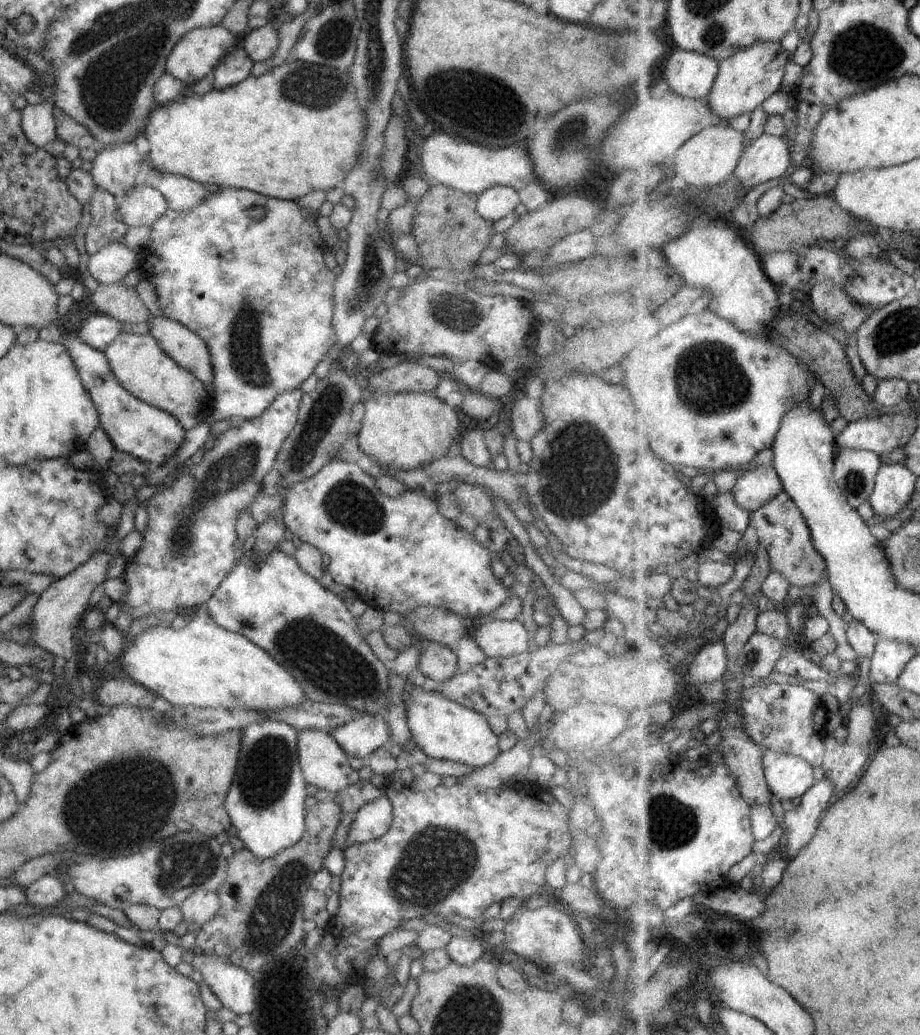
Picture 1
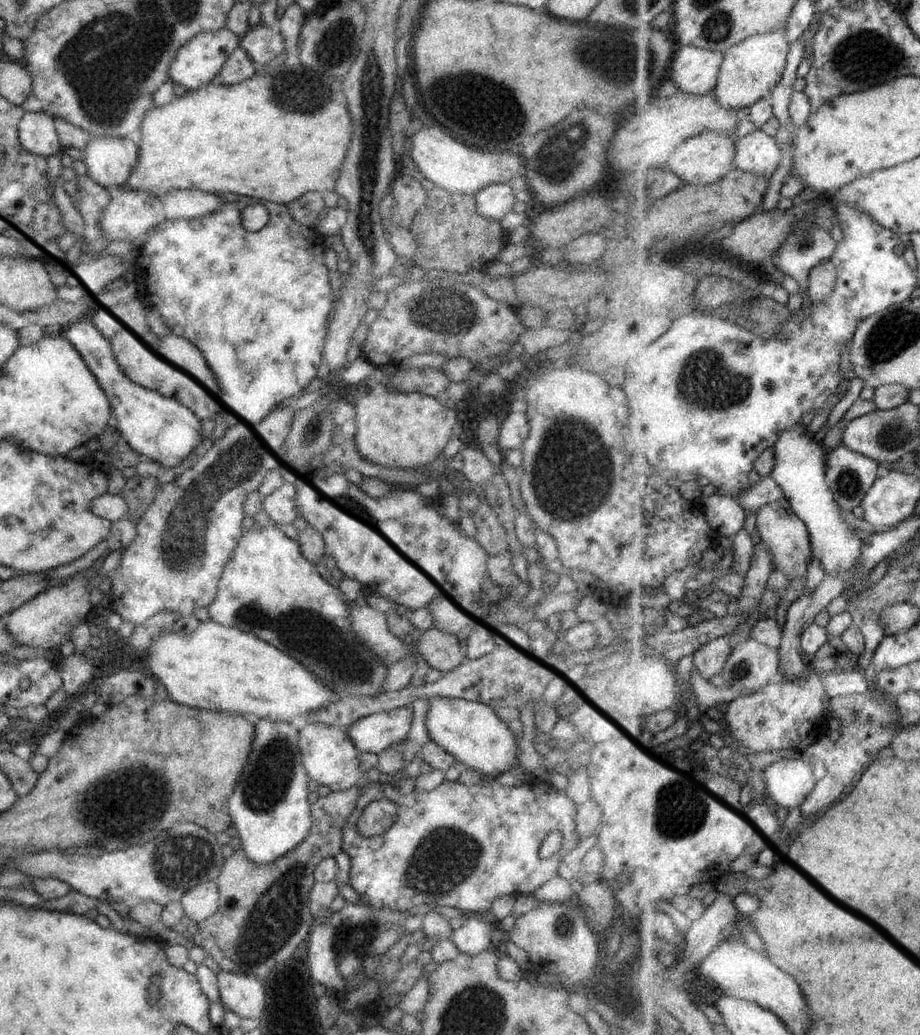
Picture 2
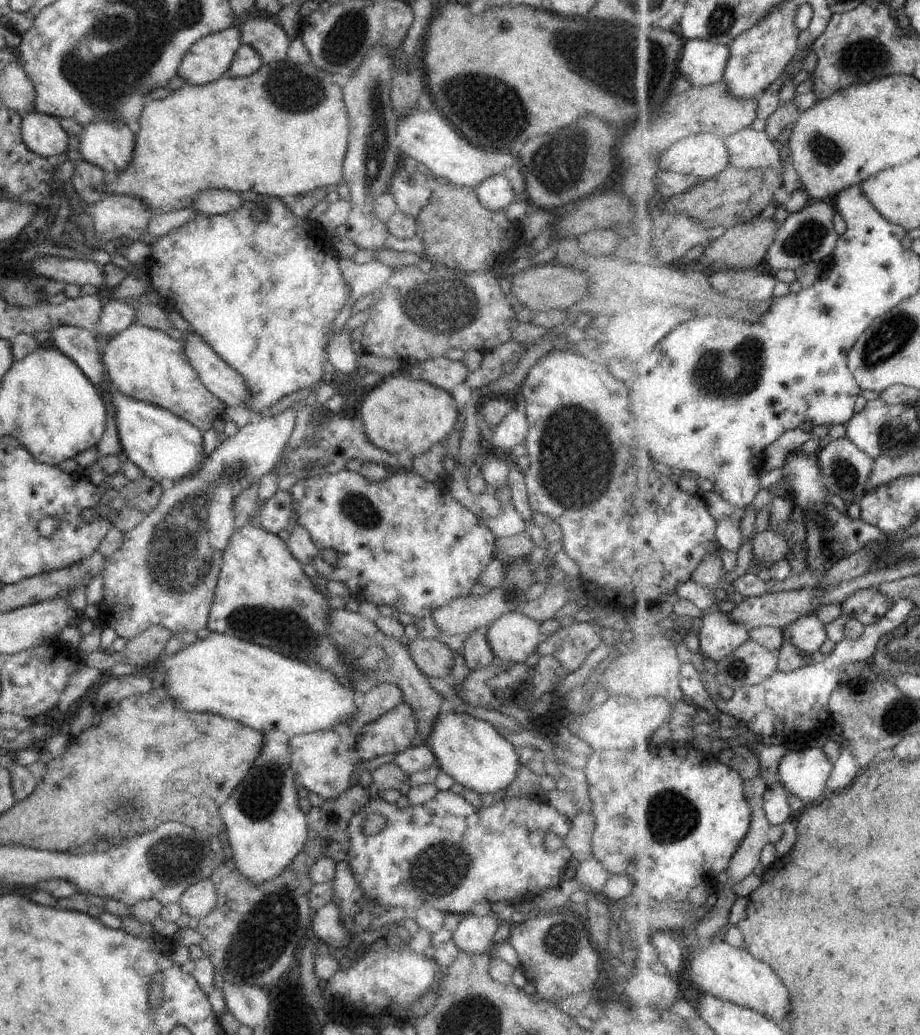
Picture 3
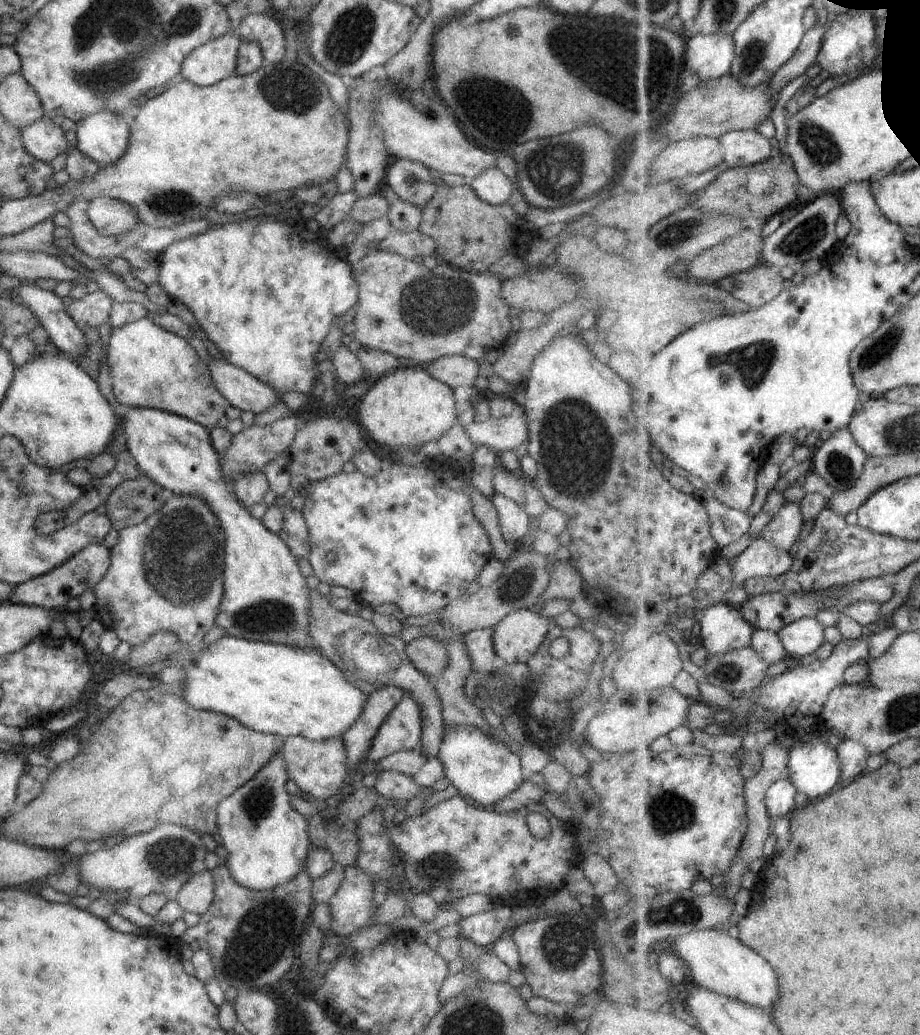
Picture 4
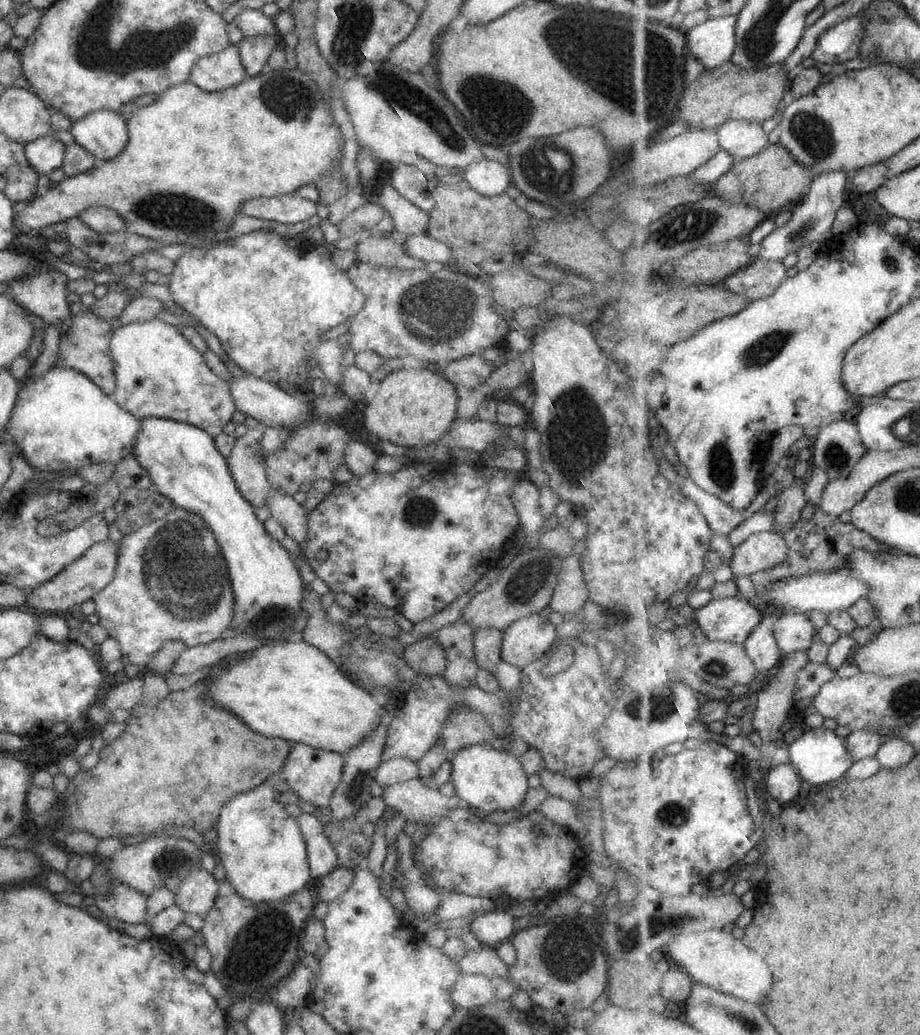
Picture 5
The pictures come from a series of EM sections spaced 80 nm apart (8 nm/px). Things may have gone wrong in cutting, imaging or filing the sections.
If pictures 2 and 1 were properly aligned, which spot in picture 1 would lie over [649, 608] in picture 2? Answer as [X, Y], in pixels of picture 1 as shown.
[654, 602]

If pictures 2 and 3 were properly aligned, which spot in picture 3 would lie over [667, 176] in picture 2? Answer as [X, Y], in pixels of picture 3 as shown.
[668, 174]

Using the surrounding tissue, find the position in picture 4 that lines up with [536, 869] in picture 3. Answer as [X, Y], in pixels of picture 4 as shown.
[536, 869]

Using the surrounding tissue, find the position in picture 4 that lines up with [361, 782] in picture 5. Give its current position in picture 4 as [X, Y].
[359, 777]

